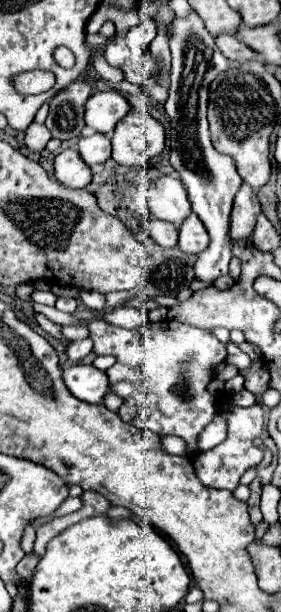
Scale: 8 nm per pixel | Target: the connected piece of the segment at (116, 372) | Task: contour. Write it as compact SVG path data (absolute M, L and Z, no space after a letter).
M116 362L113 366L111 366L107 371L106 374L108 376L110 385L116 384L122 380L127 381L142 381L143 375L140 371L135 369L129 369L126 366L123 366Z

